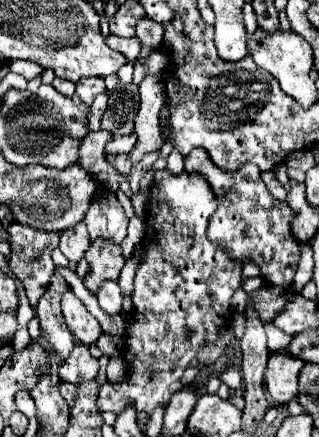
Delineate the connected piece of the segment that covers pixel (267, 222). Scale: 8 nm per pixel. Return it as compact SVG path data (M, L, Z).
M194 148L186 158L186 172L202 174L218 200L218 208L208 224L208 238L222 242L234 262L258 264L264 282L290 286L300 259L300 244L290 230L294 212L286 202L276 200L268 192L260 180L260 168L250 162L236 172L222 172L202 148Z

